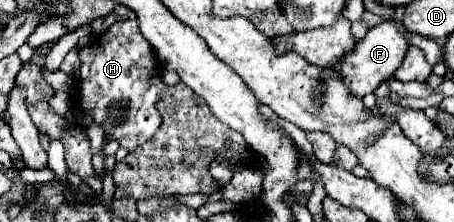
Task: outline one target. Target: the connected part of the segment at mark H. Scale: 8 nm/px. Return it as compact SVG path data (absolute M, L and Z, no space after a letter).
M116 21L92 45L80 49L80 59L80 77L84 77L84 83L78 85L80 99L76 107L92 113L94 123L104 127L106 137L120 141L128 151L146 143L162 123L154 105L158 95L166 91L166 83L162 81L150 43L140 35L138 21Z

